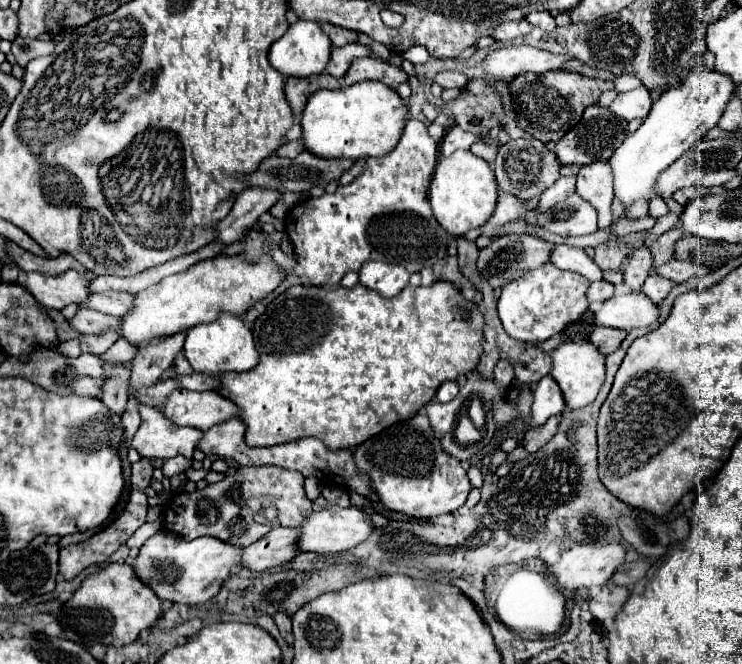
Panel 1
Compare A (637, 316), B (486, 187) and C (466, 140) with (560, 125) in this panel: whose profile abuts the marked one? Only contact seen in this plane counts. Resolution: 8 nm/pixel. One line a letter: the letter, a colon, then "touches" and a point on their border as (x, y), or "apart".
A: apart
B: apart
C: apart

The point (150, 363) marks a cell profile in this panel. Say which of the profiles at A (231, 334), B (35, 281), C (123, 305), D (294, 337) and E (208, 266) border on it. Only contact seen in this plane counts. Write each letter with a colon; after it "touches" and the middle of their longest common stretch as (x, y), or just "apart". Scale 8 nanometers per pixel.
A: touches (184, 340)
B: apart
C: apart
D: apart
E: touches (162, 338)

